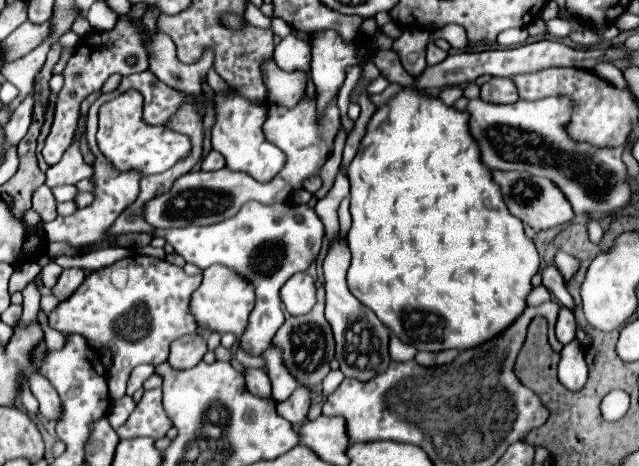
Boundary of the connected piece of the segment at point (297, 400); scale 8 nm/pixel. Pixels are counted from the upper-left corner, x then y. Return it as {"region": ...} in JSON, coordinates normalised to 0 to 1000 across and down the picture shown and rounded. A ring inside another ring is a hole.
{"region":[[[468,828],[468,833],[455,845],[452,858],[433,867],[433,884],[437,884],[443,897],[449,897],[455,910],[474,910],[474,906],[480,906],[484,863],[487,863],[484,833]]]}

